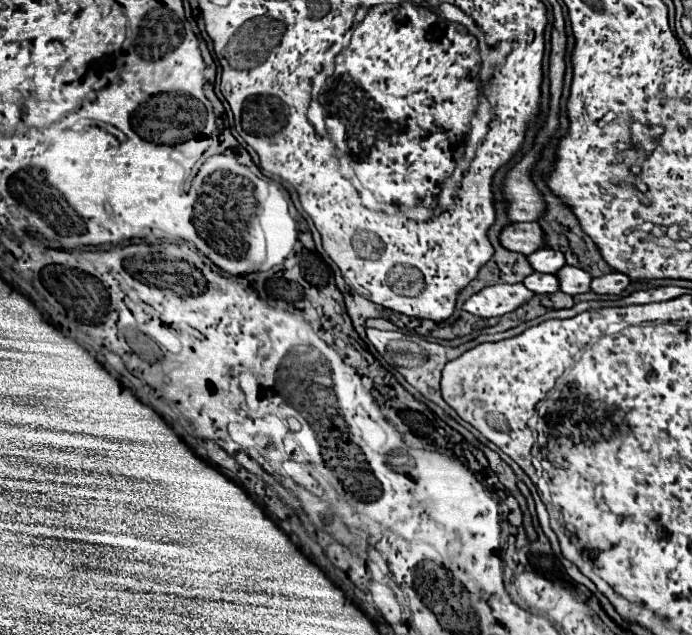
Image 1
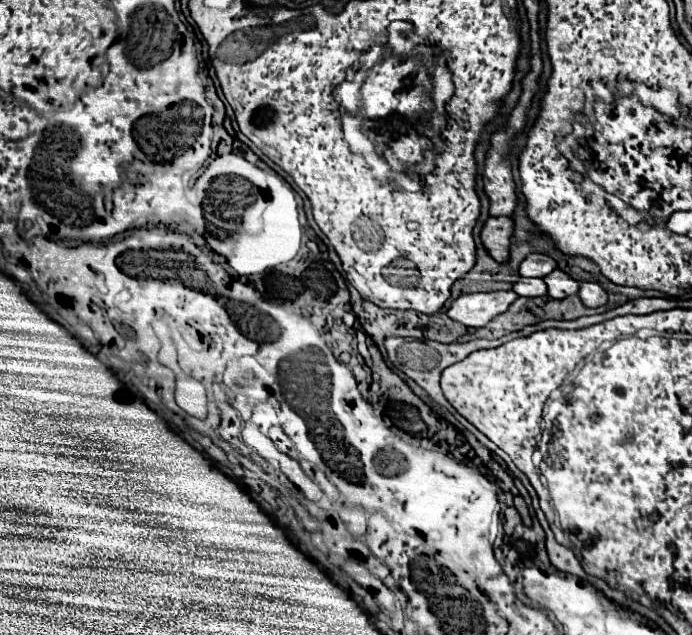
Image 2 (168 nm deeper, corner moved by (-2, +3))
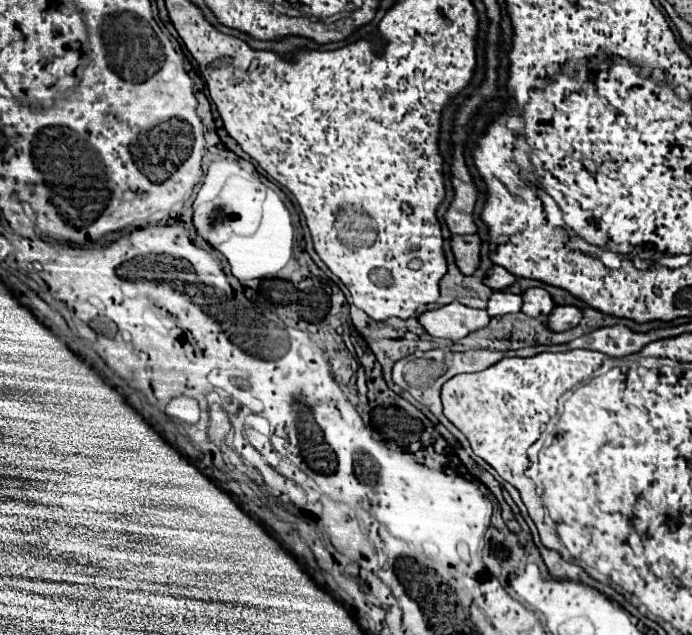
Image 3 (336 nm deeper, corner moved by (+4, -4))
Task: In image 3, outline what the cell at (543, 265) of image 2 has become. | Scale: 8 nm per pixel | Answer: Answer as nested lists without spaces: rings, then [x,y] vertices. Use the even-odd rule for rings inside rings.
[[[494,265],[488,279],[486,279],[486,285],[492,287],[494,291],[502,291],[502,289],[510,287],[512,283],[516,283],[516,277],[508,269],[502,269],[500,265]]]

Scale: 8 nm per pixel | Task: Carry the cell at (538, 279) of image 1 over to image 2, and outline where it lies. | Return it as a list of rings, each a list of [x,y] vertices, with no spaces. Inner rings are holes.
[[[520,278],[516,284],[512,284],[512,290],[524,298],[536,298],[546,294],[546,286],[542,278]]]

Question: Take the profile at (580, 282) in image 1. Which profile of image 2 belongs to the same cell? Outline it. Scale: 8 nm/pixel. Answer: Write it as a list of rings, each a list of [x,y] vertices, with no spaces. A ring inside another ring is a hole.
[[[552,270],[546,278],[544,278],[544,282],[546,282],[546,286],[548,286],[548,296],[550,298],[554,298],[554,300],[562,300],[562,298],[566,298],[566,296],[572,296],[572,294],[576,294],[576,290],[580,288],[580,282],[576,282],[576,280],[572,280],[566,272],[562,272],[562,270]]]

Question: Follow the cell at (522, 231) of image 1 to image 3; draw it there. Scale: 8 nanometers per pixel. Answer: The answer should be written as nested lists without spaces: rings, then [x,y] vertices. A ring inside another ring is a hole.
[[[452,235],[452,251],[464,275],[472,275],[480,267],[480,235]]]

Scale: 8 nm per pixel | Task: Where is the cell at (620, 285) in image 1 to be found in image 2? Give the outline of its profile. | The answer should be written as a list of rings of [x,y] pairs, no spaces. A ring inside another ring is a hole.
[[[582,282],[580,290],[578,290],[578,296],[580,296],[582,304],[588,306],[588,308],[604,306],[606,300],[608,300],[606,290],[600,284],[596,284],[596,282]]]

